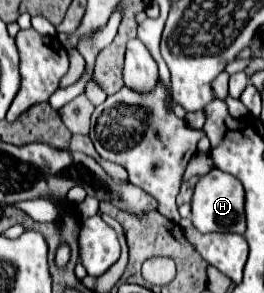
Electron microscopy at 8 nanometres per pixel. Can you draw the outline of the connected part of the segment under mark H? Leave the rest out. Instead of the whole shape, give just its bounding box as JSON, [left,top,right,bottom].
[191,169,245,233]

